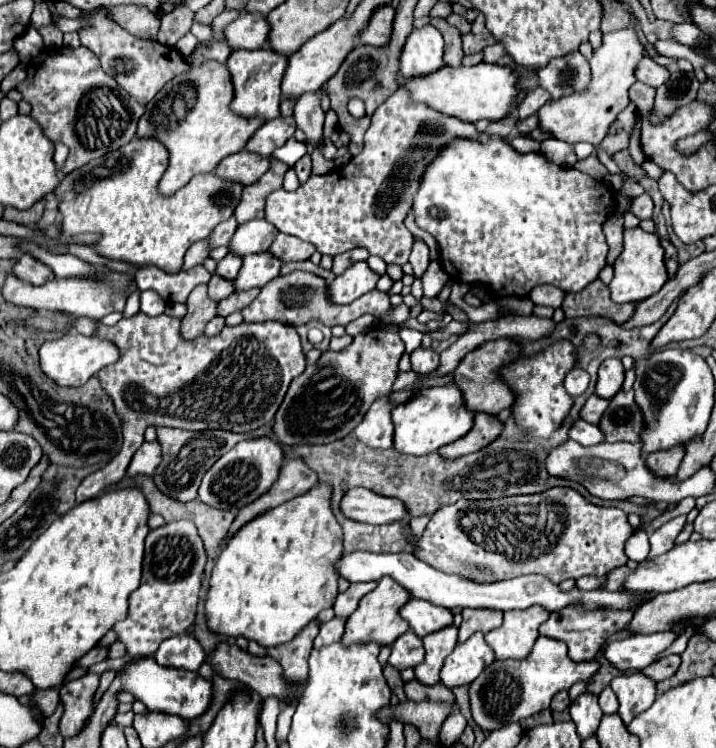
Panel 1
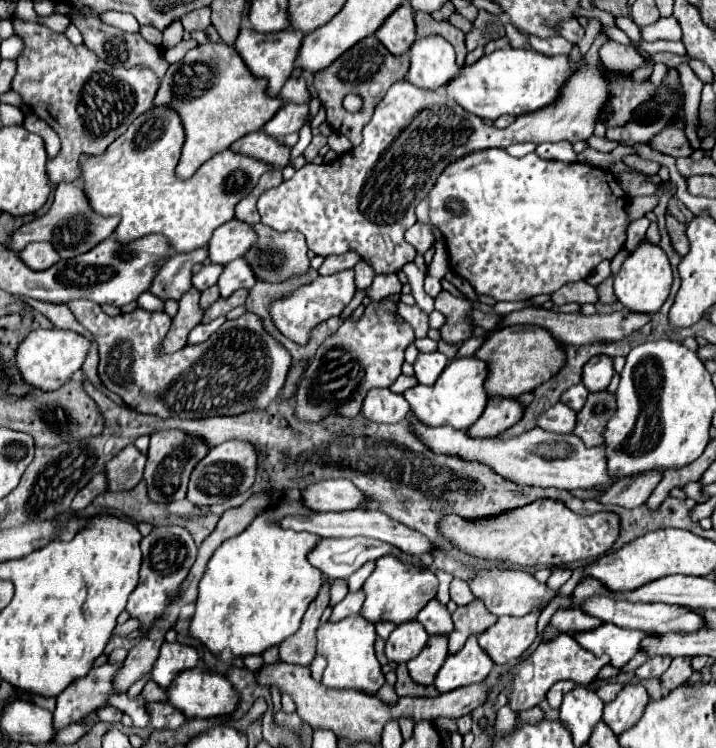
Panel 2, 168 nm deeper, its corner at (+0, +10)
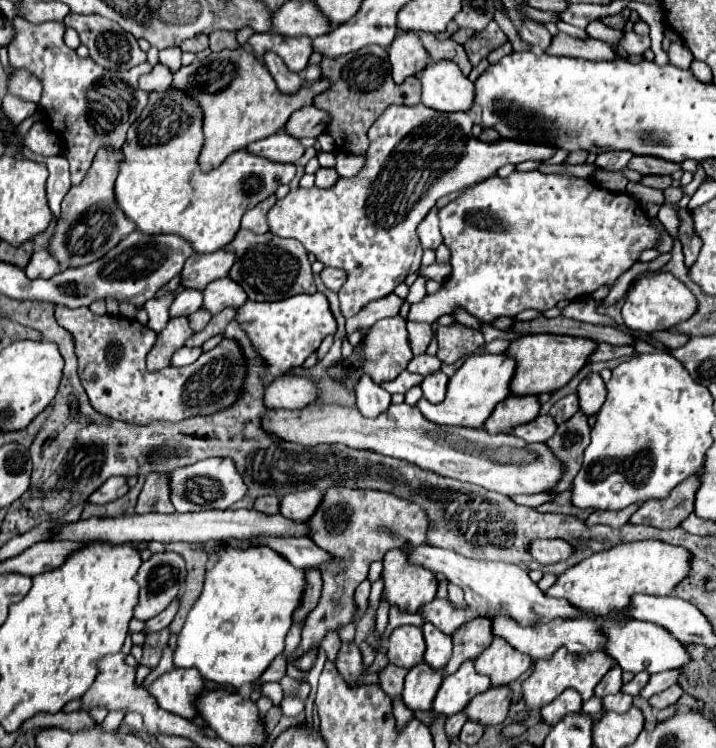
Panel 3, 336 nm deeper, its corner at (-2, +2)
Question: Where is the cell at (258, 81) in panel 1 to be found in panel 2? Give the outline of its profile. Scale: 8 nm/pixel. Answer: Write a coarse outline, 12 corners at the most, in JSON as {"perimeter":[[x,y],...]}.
{"perimeter":[[245,26],[237,52],[277,96],[293,72],[305,36],[257,34]]}

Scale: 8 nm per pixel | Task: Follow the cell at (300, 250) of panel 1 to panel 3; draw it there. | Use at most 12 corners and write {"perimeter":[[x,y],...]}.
{"perimeter":[[241,228],[229,272],[249,300],[315,292],[299,240]]}

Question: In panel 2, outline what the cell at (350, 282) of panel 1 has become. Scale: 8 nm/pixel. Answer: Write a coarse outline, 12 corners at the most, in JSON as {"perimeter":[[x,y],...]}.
{"perimeter":[[355,272],[317,276],[269,304],[299,346],[355,296]]}

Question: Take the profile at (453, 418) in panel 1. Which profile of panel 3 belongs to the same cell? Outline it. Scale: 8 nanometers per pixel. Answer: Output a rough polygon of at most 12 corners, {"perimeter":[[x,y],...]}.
{"perimeter":[[471,354],[445,400],[416,404],[435,424],[481,428],[509,396],[515,362]]}

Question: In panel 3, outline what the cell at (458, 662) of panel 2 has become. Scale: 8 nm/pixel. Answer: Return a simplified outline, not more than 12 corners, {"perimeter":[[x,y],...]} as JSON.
{"perimeter":[[465,660],[443,678],[433,710],[457,714],[491,680]]}

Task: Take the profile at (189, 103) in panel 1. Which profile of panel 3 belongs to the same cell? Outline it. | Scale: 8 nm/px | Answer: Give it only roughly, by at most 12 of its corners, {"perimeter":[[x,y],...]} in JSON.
{"perimeter":[[239,48],[175,72],[203,112],[201,170],[279,132],[327,90],[295,96]]}

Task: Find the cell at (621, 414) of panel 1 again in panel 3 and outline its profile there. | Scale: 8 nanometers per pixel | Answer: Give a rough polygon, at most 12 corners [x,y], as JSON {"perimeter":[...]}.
{"perimeter":[[581,410],[559,426],[547,446],[565,466],[555,492],[571,488],[589,446],[589,416]]}

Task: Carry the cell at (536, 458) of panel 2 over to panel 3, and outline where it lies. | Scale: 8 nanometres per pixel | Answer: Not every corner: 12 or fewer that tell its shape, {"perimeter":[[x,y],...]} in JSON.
{"perimeter":[[417,406],[275,410],[263,428],[517,496],[565,474],[547,444],[431,424]]}

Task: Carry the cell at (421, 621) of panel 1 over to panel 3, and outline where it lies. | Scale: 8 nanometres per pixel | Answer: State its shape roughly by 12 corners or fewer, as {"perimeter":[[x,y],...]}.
{"perimeter":[[431,622],[421,626],[431,668],[443,668],[451,654],[451,636]]}

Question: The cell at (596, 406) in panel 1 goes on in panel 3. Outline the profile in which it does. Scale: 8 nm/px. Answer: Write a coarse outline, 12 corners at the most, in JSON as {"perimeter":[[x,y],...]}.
{"perimeter":[[577,394],[553,404],[549,414],[563,424],[579,410]]}

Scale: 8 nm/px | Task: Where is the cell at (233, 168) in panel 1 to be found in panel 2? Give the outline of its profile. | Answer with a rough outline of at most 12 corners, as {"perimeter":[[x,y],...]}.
{"perimeter":[[251,132],[231,144],[235,152],[283,166],[291,148],[281,140]]}

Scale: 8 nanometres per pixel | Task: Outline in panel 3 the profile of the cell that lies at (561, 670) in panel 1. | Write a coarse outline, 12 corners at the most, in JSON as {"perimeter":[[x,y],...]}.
{"perimeter":[[603,652],[537,660],[523,682],[527,710],[543,708],[565,688],[583,700],[613,666]]}

